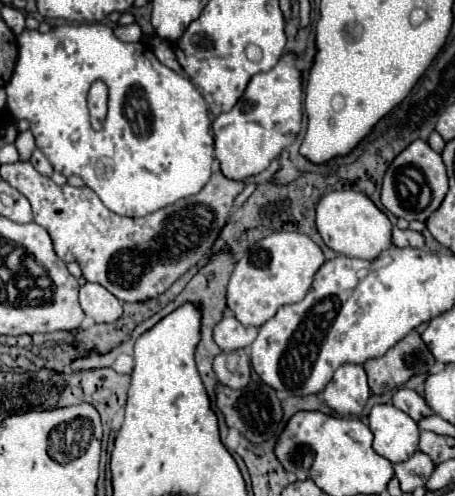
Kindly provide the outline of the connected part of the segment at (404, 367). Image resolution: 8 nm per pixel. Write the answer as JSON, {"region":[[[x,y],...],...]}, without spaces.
{"region":[[[412,331],[402,341],[398,341],[384,357],[368,359],[364,363],[364,369],[372,393],[382,395],[404,385],[412,375],[428,373],[434,363],[436,359],[422,337]]]}

